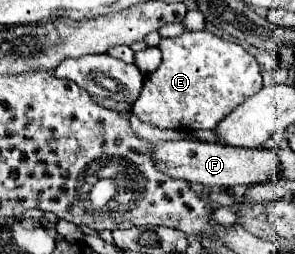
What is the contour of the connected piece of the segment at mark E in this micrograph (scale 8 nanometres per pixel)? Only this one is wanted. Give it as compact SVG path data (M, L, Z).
M206 29L184 33L160 41L162 65L146 75L144 89L132 107L132 113L148 125L160 129L216 129L238 105L262 87L262 75L256 57L242 45L226 41Z

